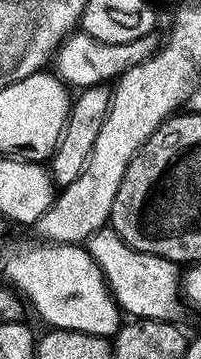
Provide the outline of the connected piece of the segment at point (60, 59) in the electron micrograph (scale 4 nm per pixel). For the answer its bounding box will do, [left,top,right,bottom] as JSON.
[55,30,163,90]

